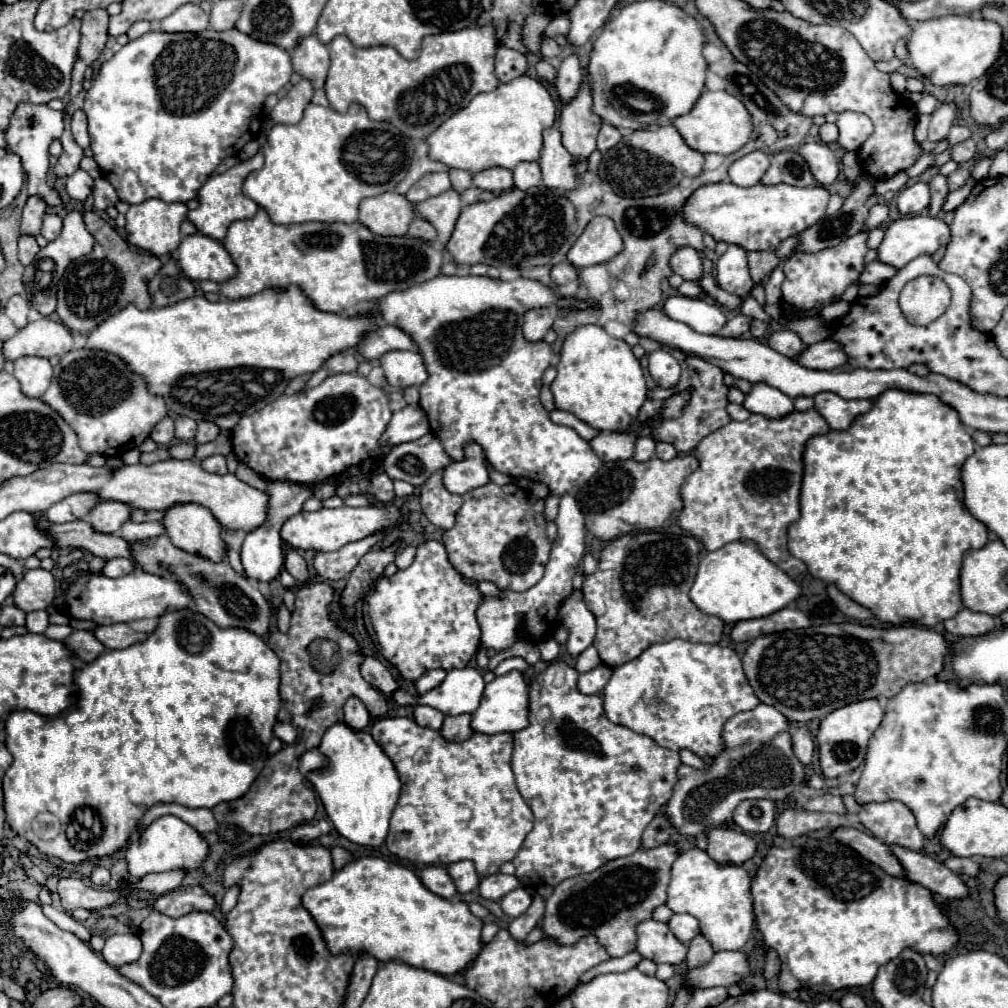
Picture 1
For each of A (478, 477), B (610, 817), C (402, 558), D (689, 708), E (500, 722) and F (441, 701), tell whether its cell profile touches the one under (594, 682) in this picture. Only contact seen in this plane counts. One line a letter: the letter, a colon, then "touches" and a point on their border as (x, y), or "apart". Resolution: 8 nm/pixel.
A: apart
B: touches (582, 692)
C: apart
D: touches (607, 681)
E: apart
F: apart

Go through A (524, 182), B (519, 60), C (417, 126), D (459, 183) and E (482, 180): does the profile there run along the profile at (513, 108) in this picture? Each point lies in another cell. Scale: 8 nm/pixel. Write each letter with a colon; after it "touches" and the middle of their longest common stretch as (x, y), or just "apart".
A: touches (525, 161)
B: touches (513, 79)
C: touches (462, 108)
D: touches (463, 170)
E: touches (491, 167)

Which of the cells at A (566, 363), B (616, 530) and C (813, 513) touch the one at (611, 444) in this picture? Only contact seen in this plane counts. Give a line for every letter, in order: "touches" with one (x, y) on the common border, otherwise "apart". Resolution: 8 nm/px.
A: touches (620, 431)
B: touches (617, 460)
C: apart

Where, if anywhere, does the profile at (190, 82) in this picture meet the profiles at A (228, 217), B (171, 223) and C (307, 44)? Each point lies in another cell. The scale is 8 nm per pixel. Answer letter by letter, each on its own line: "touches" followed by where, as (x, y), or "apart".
A: touches (203, 184)
B: touches (158, 198)
C: touches (291, 63)

